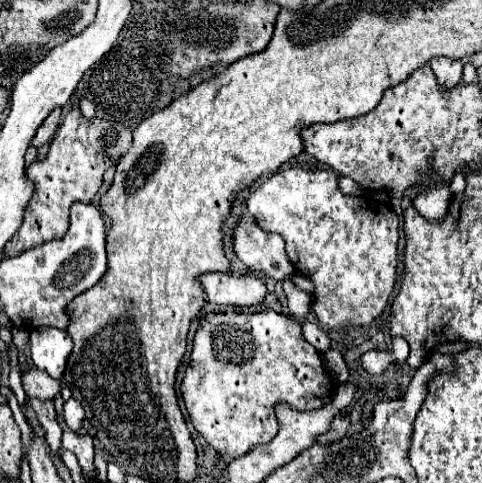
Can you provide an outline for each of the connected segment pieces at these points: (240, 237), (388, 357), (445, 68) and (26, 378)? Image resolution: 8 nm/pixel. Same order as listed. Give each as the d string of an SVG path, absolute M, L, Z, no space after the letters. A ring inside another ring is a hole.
M240 220L234 226L234 252L252 270L264 272L274 280L284 280L294 272L284 250L284 238L264 232L256 222Z
M370 350L370 352L366 352L364 356L360 356L360 362L362 362L364 370L368 370L370 374L384 374L386 368L388 368L388 364L390 364L392 360L394 360L392 354L386 352L386 350L382 350L382 352Z
M432 58L430 62L432 72L438 78L438 84L442 88L452 88L462 80L462 60L452 60L452 58Z
M30 368L22 374L22 386L28 396L36 396L40 400L52 400L60 392L60 382L38 368Z

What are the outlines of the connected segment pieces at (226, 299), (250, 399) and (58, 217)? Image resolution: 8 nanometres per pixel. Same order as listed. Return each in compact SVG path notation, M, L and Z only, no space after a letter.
M204 274L198 276L200 284L204 286L206 300L212 304L224 306L256 306L268 294L266 284L260 278L252 276L236 276L236 274Z
M272 310L258 314L244 312L216 312L206 314L194 336L194 346L190 352L190 368L186 368L182 378L182 398L190 420L198 434L218 450L226 462L244 456L256 444L270 442L278 432L278 420L274 406L278 402L288 402L296 410L316 410L332 400L336 392L336 380L324 366L320 352L308 344L302 336L300 324Z
M78 106L72 108L64 116L64 122L60 124L50 144L48 156L28 166L28 178L36 182L36 192L26 208L22 228L14 234L14 238L4 248L6 256L18 256L24 250L36 248L54 238L62 238L70 226L68 214L72 202L76 200L90 202L100 190L104 170L116 164L118 156L122 156L130 148L130 144L132 144L132 128L106 118L86 120Z

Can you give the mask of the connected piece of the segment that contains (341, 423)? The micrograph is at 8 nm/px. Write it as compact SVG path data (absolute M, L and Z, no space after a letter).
M338 414L338 416L332 420L330 430L328 430L326 434L320 434L320 436L316 438L316 442L318 442L318 444L322 444L322 442L334 444L334 442L342 440L348 432L350 432L350 418L348 418L346 414Z

